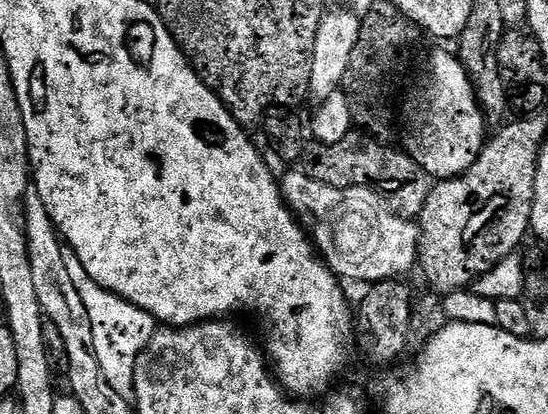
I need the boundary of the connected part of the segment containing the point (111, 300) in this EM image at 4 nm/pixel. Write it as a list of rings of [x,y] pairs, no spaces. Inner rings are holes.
[[[68,252],[66,259],[69,275],[73,275],[73,283],[82,295],[90,323],[95,327],[95,354],[97,363],[103,372],[103,378],[120,393],[134,394],[135,366],[147,345],[150,344],[152,337],[158,332],[159,323],[144,309],[136,307],[108,289],[101,288],[85,271],[81,259],[77,259],[75,253]]]

